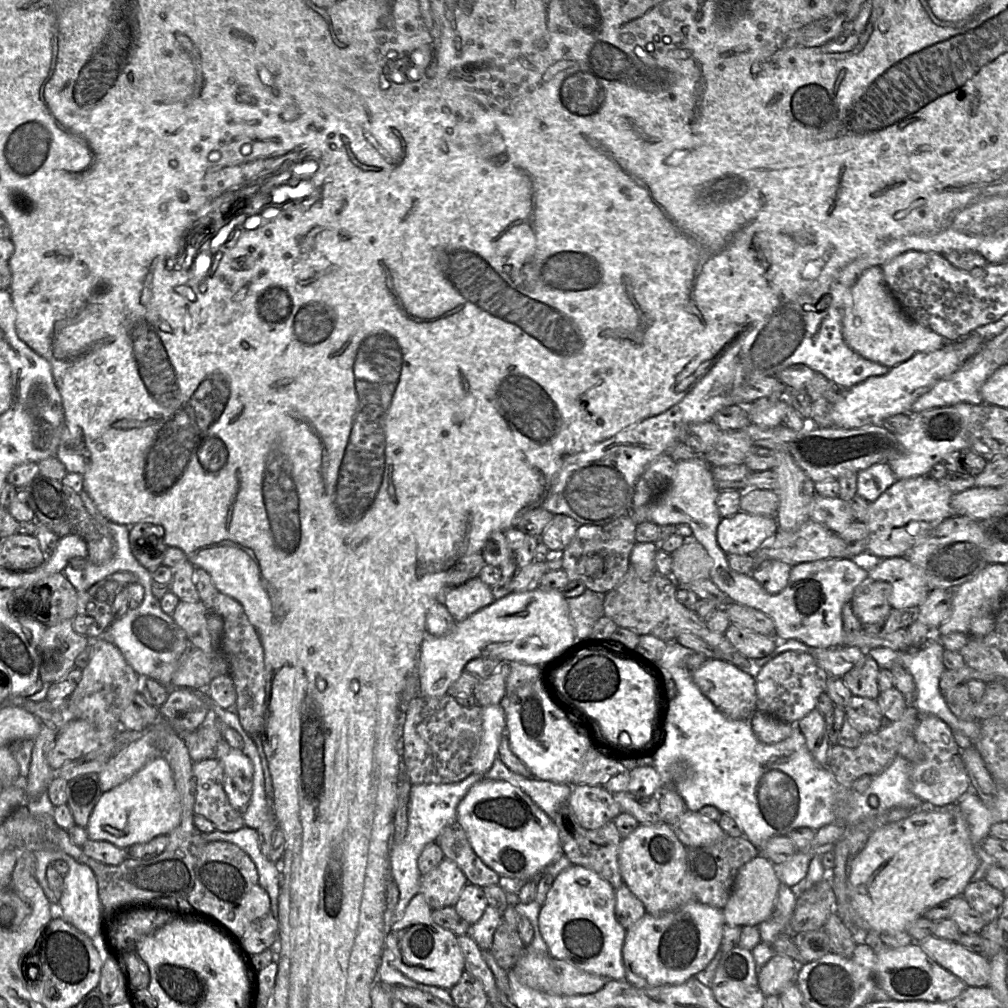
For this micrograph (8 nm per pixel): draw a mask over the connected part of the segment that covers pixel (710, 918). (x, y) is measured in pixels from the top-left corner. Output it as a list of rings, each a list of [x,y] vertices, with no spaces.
[[[697,900],[658,916],[645,913],[626,929],[622,948],[625,979],[638,988],[684,983],[712,960],[721,944],[724,924],[722,909]]]

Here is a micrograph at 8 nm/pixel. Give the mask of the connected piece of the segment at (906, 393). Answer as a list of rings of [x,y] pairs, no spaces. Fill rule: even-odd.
[[[1002,320],[976,328],[968,335],[947,342],[942,348],[931,352],[920,352],[908,360],[891,367],[881,376],[870,376],[846,390],[844,397],[832,404],[829,413],[831,425],[837,428],[853,429],[866,425],[881,424],[883,418],[898,412],[909,412],[913,402],[929,391],[934,384],[949,377],[963,363],[976,355],[984,342],[990,338],[990,331]]]

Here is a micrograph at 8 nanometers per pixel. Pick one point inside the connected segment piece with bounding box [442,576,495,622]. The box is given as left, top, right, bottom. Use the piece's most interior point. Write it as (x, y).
(461, 601)

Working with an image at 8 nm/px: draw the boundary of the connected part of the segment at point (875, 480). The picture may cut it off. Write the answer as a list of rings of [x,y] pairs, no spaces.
[[[875,463],[857,473],[856,494],[870,503],[898,480],[888,463]]]

